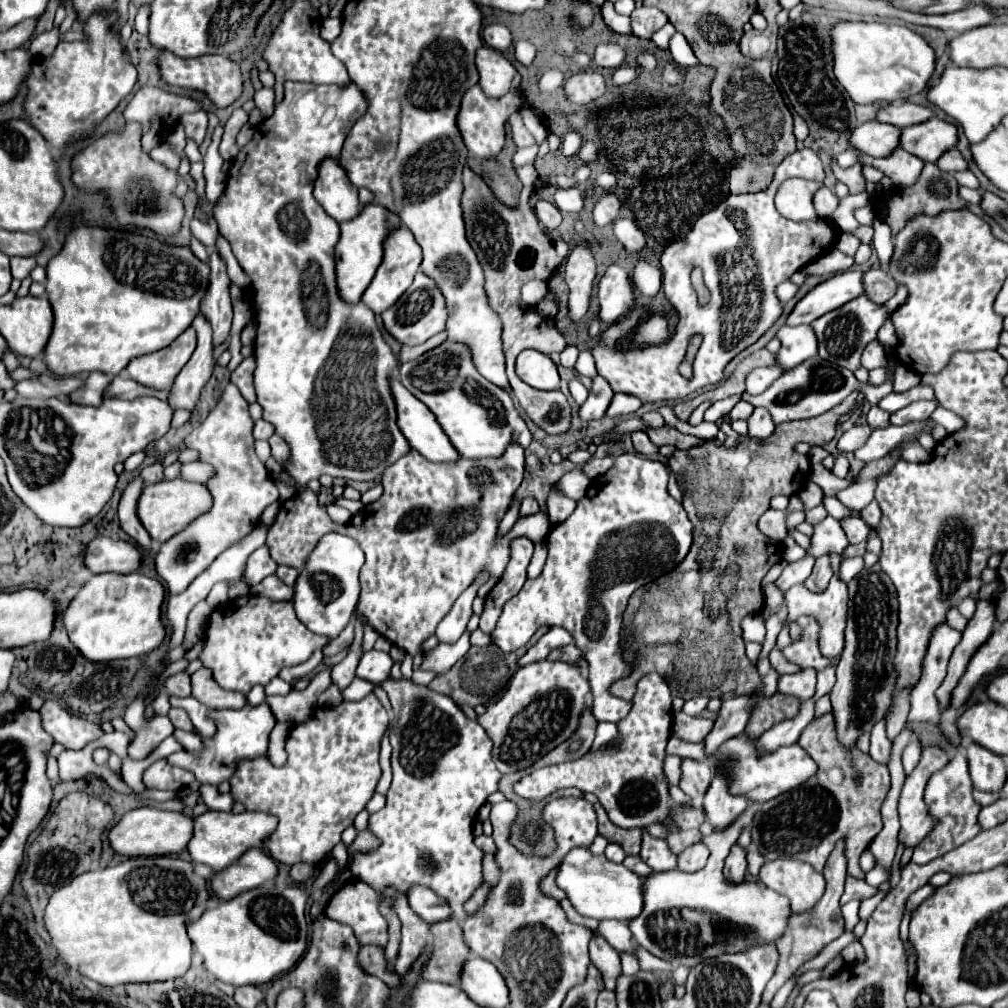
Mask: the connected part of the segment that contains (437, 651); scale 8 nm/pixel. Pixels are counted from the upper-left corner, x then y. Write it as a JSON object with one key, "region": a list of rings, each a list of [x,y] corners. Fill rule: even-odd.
{"region":[[[464,632],[454,644],[444,644],[440,642],[434,650],[428,650],[422,660],[424,670],[434,670],[436,674],[444,674],[450,670],[470,648],[470,634]]]}

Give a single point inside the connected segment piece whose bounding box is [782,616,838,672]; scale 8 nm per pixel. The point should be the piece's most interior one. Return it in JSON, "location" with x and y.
{"location":[804,652]}

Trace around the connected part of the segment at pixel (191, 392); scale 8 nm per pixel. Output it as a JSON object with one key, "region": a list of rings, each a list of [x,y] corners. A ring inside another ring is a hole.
{"region":[[[198,314],[192,322],[198,334],[198,346],[190,358],[190,362],[182,368],[182,372],[176,376],[176,382],[172,384],[172,394],[168,398],[168,404],[176,408],[188,408],[192,410],[200,398],[200,392],[208,378],[212,376],[212,370],[216,366],[214,360],[214,342],[212,342],[212,326],[210,322]]]}

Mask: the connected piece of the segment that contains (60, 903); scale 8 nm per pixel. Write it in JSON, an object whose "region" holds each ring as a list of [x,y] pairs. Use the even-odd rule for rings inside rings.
{"region":[[[138,856],[128,858],[116,866],[84,872],[74,878],[70,886],[54,892],[48,902],[44,922],[50,932],[52,946],[60,962],[72,966],[80,974],[92,978],[102,986],[118,986],[130,982],[164,982],[186,974],[192,958],[192,940],[186,934],[188,920],[194,920],[194,904],[200,904],[204,914],[210,900],[208,882],[194,874],[194,864],[172,856]]]}

